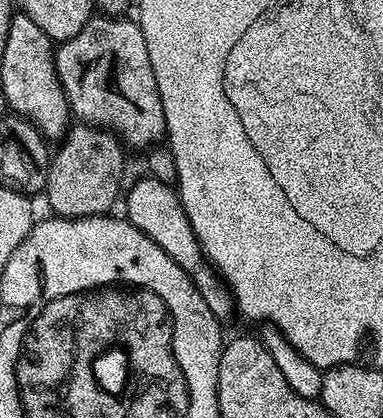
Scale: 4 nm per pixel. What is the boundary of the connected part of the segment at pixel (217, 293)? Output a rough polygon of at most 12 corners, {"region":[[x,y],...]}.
{"region":[[147,174],[123,197],[126,219],[174,258],[210,314],[234,312],[205,260],[180,193]]}

